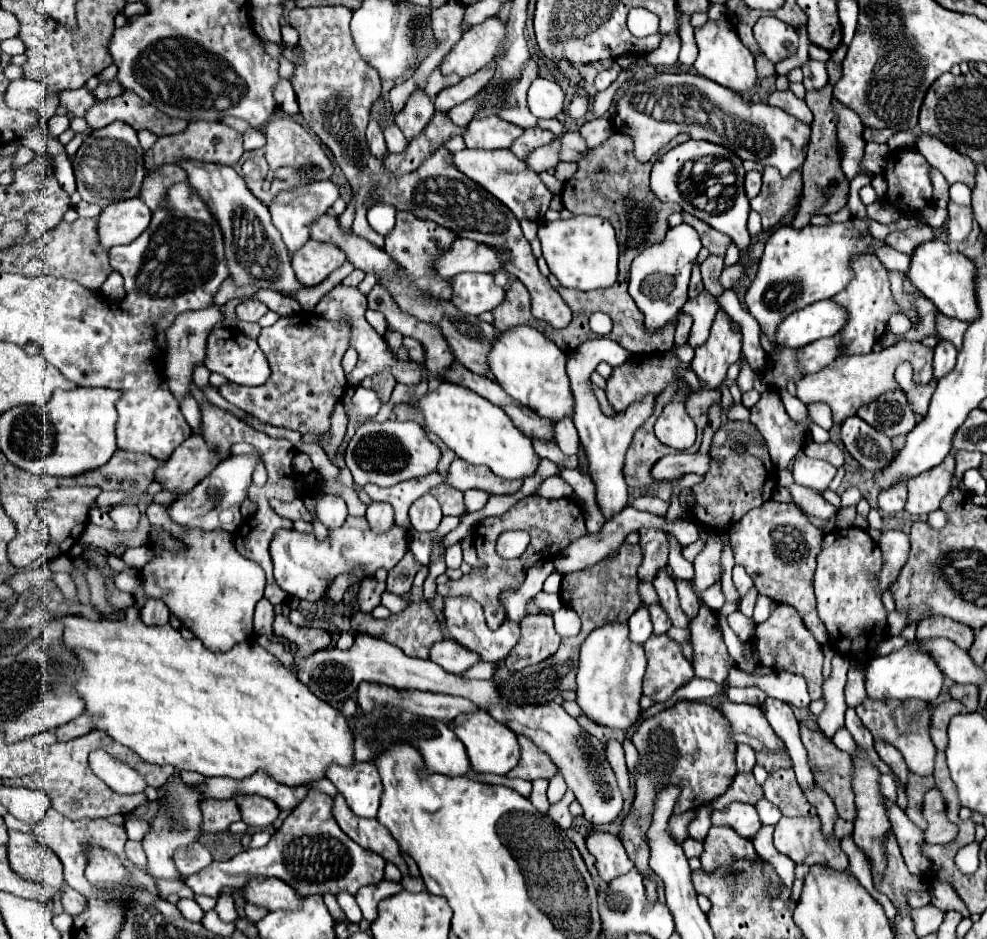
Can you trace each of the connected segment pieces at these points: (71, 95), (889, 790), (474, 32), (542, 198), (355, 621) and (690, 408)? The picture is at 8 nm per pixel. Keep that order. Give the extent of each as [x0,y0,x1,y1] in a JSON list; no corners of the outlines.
[[60,88,96,116],[880,774,898,802],[440,16,506,78],[454,150,550,224],[350,602,444,658],[686,390,720,453]]

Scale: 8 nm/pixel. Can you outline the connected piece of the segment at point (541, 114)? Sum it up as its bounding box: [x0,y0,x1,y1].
[528,78,564,118]

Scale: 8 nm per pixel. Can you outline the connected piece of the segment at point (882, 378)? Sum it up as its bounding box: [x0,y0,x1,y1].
[796,340,934,422]

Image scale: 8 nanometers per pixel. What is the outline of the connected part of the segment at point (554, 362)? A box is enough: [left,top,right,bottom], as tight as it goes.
[488,326,574,422]

